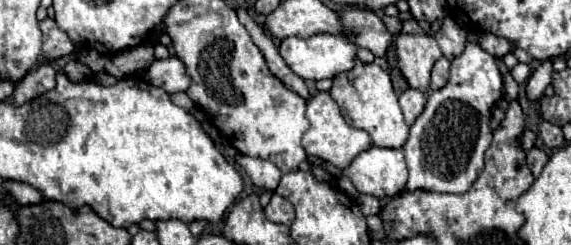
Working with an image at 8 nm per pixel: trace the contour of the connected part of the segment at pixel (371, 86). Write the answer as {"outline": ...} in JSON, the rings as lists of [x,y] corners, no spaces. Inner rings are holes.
{"outline":[[[355,58],[355,68],[351,72],[343,72],[333,78],[333,86],[329,88],[329,94],[339,104],[347,124],[365,130],[371,136],[373,146],[403,148],[403,144],[407,142],[409,126],[403,120],[397,94],[393,92],[391,78],[381,66],[377,66],[375,62],[367,64]]]}

